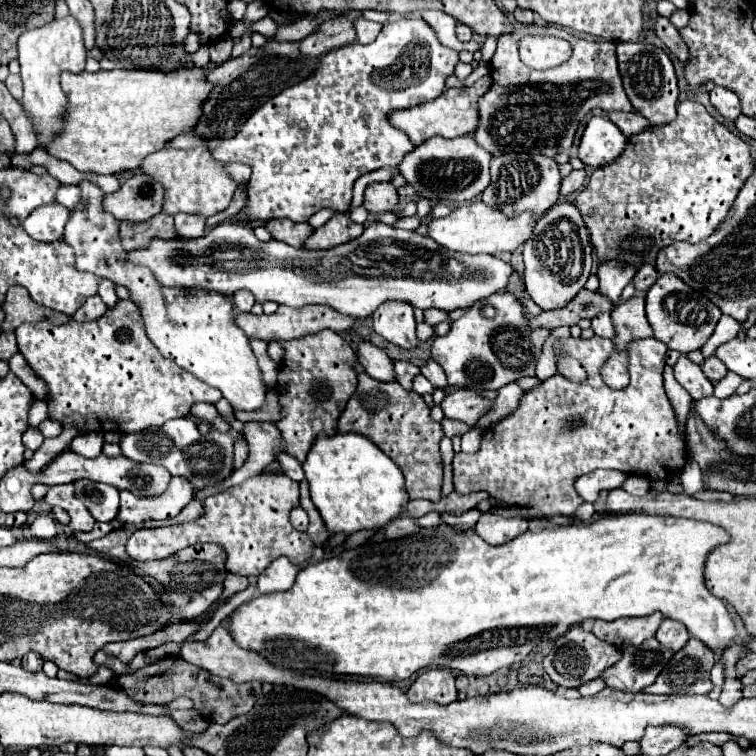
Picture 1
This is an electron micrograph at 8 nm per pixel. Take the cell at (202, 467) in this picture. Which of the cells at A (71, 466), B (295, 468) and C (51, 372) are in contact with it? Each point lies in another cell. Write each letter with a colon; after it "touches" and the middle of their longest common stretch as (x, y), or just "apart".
A: touches (147, 462)
B: apart
C: touches (154, 426)

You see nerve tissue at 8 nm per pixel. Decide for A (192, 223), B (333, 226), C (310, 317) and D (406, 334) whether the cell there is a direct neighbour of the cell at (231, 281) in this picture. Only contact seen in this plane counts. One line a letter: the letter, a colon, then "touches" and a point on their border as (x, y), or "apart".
A: touches (194, 237)
B: touches (336, 244)
C: touches (319, 304)
D: touches (394, 300)

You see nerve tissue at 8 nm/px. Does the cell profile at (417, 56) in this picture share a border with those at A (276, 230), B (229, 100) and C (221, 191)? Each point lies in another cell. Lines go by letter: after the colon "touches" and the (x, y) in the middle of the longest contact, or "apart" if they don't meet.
A: touches (288, 219)
B: touches (271, 98)
C: touches (215, 158)

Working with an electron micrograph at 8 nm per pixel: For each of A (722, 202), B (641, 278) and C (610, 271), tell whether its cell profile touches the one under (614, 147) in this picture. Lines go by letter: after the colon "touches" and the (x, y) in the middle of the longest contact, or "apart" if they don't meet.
A: touches (616, 158)
B: apart
C: apart

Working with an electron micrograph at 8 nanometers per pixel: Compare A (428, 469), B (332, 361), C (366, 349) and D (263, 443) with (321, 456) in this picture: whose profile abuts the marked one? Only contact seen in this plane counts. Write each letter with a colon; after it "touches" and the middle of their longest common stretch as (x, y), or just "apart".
A: touches (384, 453)
B: touches (314, 440)
C: apart
D: apart

